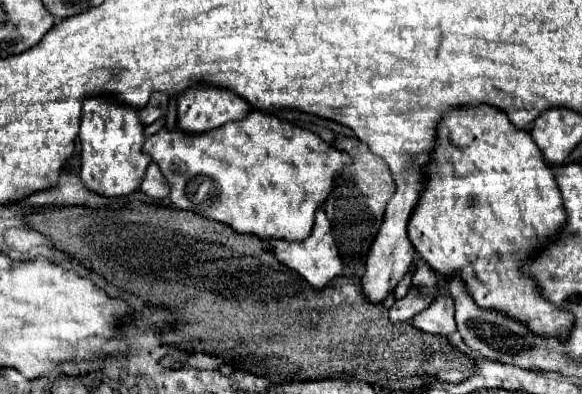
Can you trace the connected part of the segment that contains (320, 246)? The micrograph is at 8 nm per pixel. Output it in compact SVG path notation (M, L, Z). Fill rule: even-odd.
M322 207L316 211L316 221L314 221L312 233L306 239L302 239L302 241L264 239L264 243L268 245L272 255L276 255L276 259L280 259L280 263L284 263L286 267L290 267L298 275L302 275L314 289L324 289L332 279L338 279L342 275L344 265L342 265L342 259L340 259L340 251L338 251L338 247L334 243L332 227L330 227L328 217L326 217Z

